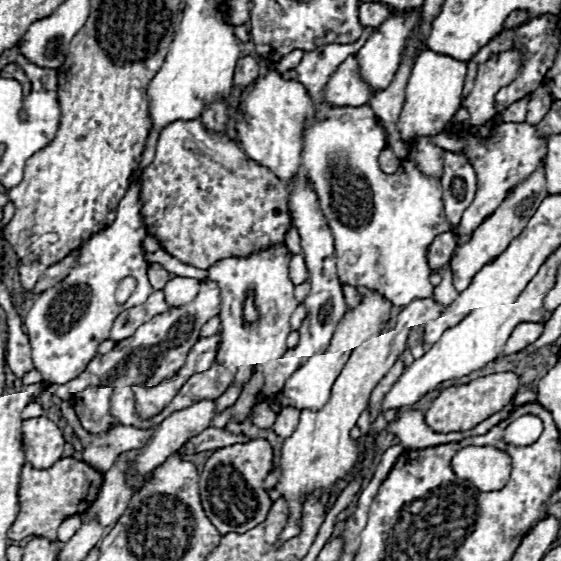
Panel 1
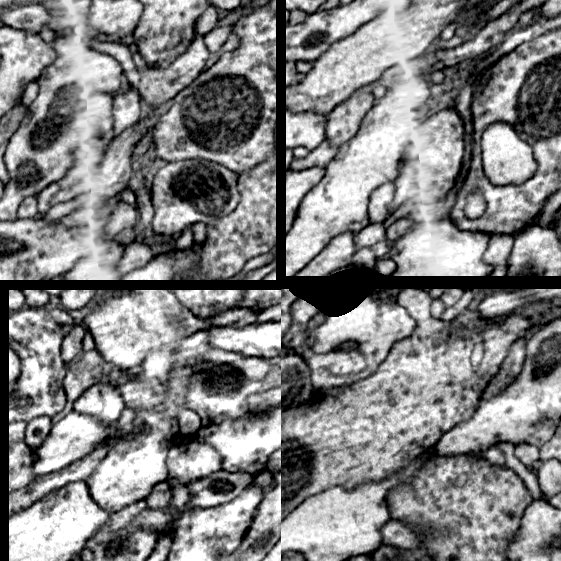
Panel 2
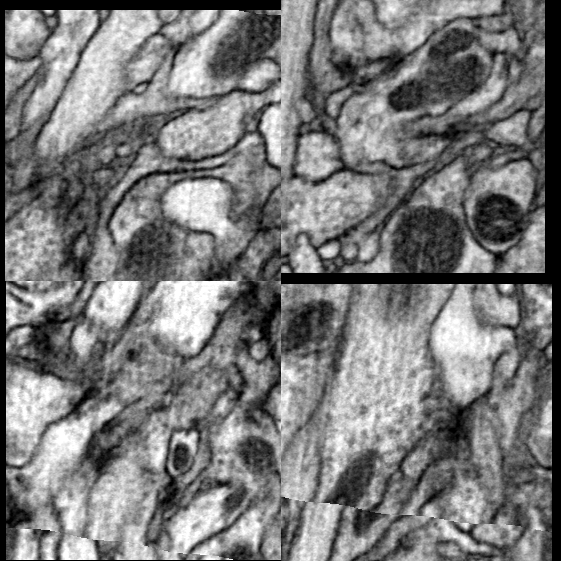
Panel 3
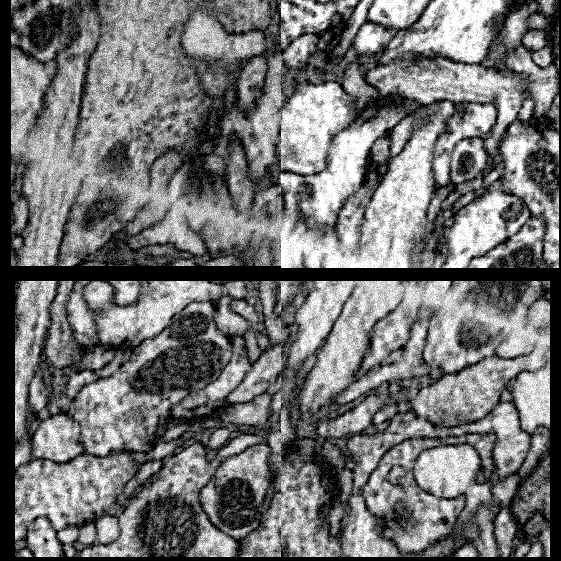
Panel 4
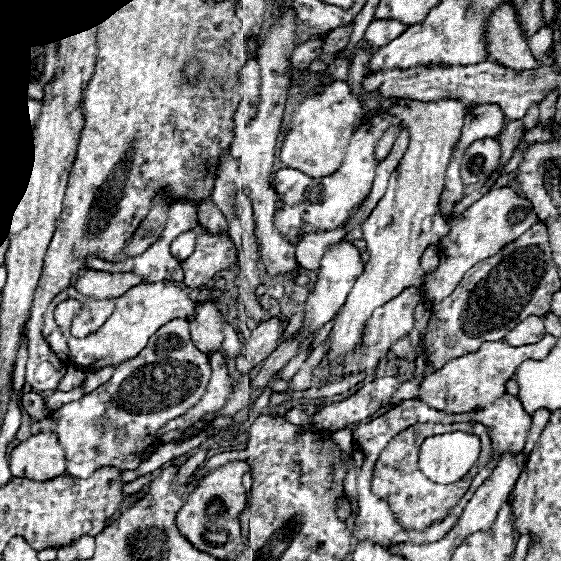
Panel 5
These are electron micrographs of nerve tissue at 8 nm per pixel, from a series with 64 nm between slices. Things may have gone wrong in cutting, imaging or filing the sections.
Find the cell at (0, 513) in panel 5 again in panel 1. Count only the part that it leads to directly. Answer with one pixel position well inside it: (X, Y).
(69, 488)

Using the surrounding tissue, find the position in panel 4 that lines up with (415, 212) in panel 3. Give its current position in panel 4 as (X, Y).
(155, 496)

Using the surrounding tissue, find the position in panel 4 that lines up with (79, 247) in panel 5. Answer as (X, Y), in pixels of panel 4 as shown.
(96, 219)

